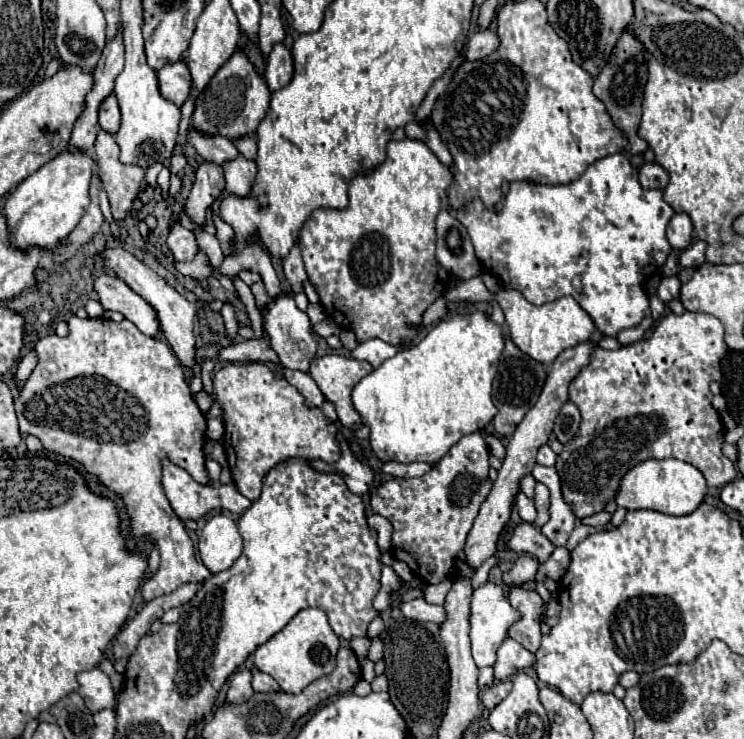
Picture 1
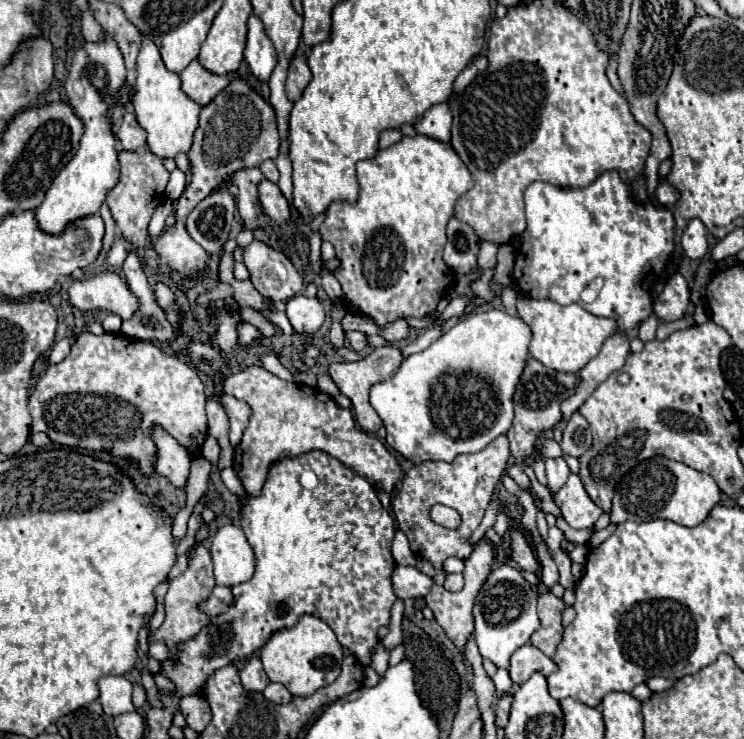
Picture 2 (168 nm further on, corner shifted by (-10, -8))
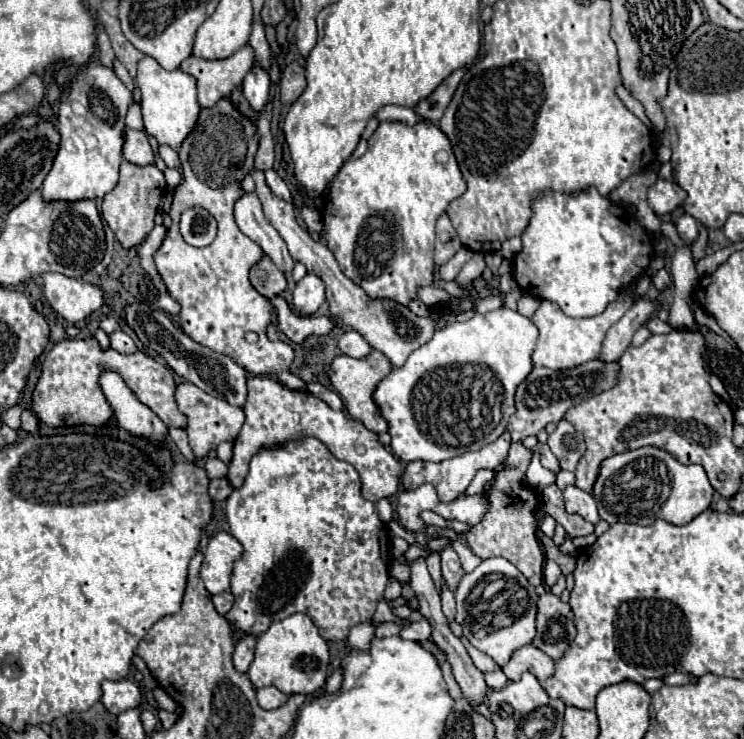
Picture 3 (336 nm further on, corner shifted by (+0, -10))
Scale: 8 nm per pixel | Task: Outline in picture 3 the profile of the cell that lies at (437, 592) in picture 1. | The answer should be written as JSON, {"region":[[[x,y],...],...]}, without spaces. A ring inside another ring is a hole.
{"region":[[[450,545],[446,549],[442,549],[440,557],[442,557],[442,577],[446,579],[446,587],[454,593],[460,579],[462,579],[462,575],[464,575],[462,565],[460,565],[458,555],[454,553],[454,549]]]}

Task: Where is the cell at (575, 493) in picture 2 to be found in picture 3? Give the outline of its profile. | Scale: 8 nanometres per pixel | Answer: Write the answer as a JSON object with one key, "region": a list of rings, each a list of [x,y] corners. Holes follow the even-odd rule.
{"region":[[[568,485],[564,491],[564,507],[566,507],[566,513],[570,515],[580,515],[584,521],[590,521],[590,523],[598,523],[600,517],[598,517],[598,507],[596,507],[596,501],[590,493],[574,487],[574,485]]]}

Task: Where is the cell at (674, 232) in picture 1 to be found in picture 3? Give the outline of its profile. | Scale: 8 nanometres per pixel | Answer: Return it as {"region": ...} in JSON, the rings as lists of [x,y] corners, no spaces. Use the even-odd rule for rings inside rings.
{"region":[[[680,215],[680,219],[676,221],[676,229],[678,229],[680,239],[688,245],[698,239],[698,221],[690,215]]]}

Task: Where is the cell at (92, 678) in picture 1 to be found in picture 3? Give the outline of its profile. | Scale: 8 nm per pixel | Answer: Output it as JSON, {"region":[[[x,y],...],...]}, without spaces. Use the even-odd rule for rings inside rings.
{"region":[[[122,679],[122,681],[104,681],[102,683],[102,705],[106,711],[118,715],[126,709],[138,707],[142,701],[142,693],[136,683]]]}

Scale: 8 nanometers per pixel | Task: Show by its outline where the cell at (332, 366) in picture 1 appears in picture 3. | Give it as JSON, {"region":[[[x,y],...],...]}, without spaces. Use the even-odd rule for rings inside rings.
{"region":[[[374,349],[368,357],[362,357],[362,359],[354,359],[354,357],[348,357],[348,355],[338,355],[338,357],[332,361],[330,369],[328,369],[330,383],[332,383],[334,391],[342,397],[346,411],[348,411],[354,419],[362,421],[364,427],[370,429],[370,431],[374,431],[374,433],[386,431],[386,421],[382,419],[378,407],[376,407],[374,401],[372,401],[372,391],[374,391],[374,387],[390,373],[390,369],[392,369],[392,363],[388,361],[388,357],[386,357],[384,353],[380,353],[380,351],[376,351],[376,349]]]}

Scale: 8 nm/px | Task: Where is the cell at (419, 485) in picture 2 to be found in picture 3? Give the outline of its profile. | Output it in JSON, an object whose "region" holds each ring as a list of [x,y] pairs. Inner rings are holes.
{"region":[[[504,431],[494,443],[490,443],[484,449],[474,451],[474,453],[466,453],[466,455],[460,455],[460,457],[454,457],[454,459],[446,459],[446,461],[440,461],[440,463],[412,461],[412,463],[406,465],[406,469],[402,473],[402,487],[406,491],[410,491],[410,489],[420,487],[422,483],[432,483],[436,487],[436,491],[438,491],[440,503],[450,503],[450,501],[458,499],[460,495],[464,495],[464,491],[470,485],[470,481],[474,479],[476,471],[480,471],[480,469],[496,469],[496,465],[506,459],[508,449],[510,449],[510,433]]]}

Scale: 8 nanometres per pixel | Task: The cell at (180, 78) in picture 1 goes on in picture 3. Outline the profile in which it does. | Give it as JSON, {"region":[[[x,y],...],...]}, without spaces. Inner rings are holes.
{"region":[[[244,45],[234,55],[218,61],[206,61],[192,55],[180,65],[180,69],[196,79],[200,107],[212,107],[222,97],[228,97],[232,89],[242,83],[252,63],[254,49],[250,45]]]}

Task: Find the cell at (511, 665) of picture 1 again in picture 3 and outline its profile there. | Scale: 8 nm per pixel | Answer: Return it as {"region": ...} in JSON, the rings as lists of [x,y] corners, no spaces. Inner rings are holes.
{"region":[[[524,645],[514,651],[502,671],[510,681],[518,681],[524,671],[530,671],[538,681],[544,681],[554,675],[554,661],[546,653],[538,651],[534,645]]]}

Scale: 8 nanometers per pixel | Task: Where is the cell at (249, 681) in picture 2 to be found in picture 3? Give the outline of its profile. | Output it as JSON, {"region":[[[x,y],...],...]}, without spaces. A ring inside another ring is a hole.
{"region":[[[246,635],[234,649],[234,669],[240,673],[246,673],[250,663],[254,661],[254,647],[256,647],[256,637]]]}

